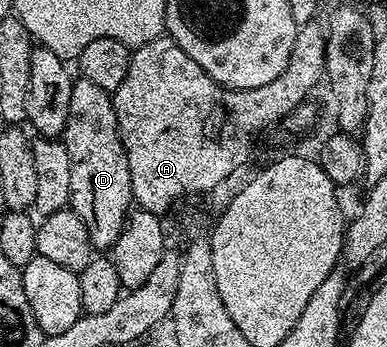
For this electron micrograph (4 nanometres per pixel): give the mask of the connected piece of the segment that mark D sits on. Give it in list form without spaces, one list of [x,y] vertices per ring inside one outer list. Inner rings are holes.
[[[82,77],[75,79],[73,94],[69,97],[69,117],[62,133],[65,149],[69,149],[69,161],[73,165],[70,210],[85,221],[89,229],[92,248],[110,249],[121,237],[127,216],[133,207],[129,157],[125,157],[123,142],[119,136],[117,113],[111,104],[111,95]]]

